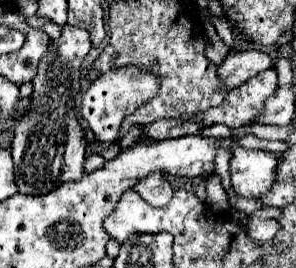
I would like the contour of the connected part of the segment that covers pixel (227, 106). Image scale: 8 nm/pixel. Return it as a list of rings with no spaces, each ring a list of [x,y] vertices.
[[[273,68],[257,74],[243,86],[231,90],[225,102],[217,108],[207,110],[199,116],[181,116],[183,120],[203,120],[207,126],[225,124],[229,128],[239,128],[251,124],[253,118],[263,110],[263,102],[277,90],[277,72]]]

